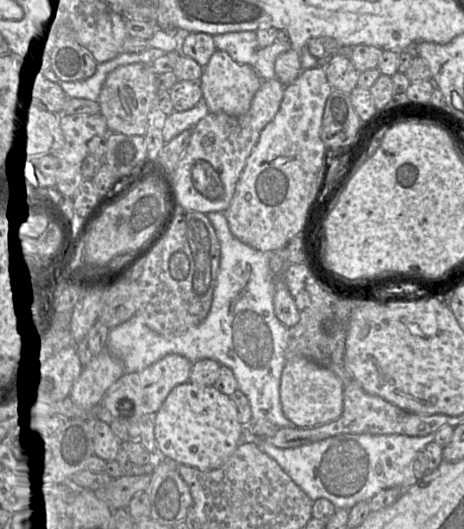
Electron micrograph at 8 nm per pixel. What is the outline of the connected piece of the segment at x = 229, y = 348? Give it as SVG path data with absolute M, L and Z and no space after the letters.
M224 212L207 214L221 245L221 259L217 284L210 311L197 326L179 335L161 335L151 330L140 315L110 329L107 350L118 357L126 372L138 372L169 354L184 356L191 362L212 359L229 367L237 380L238 390L248 398L252 418L266 420L278 427L296 427L283 413L280 401L280 381L286 363L285 351L288 346L289 328L284 326L274 312L275 277L270 269L271 254L255 249L237 239L230 231Z

